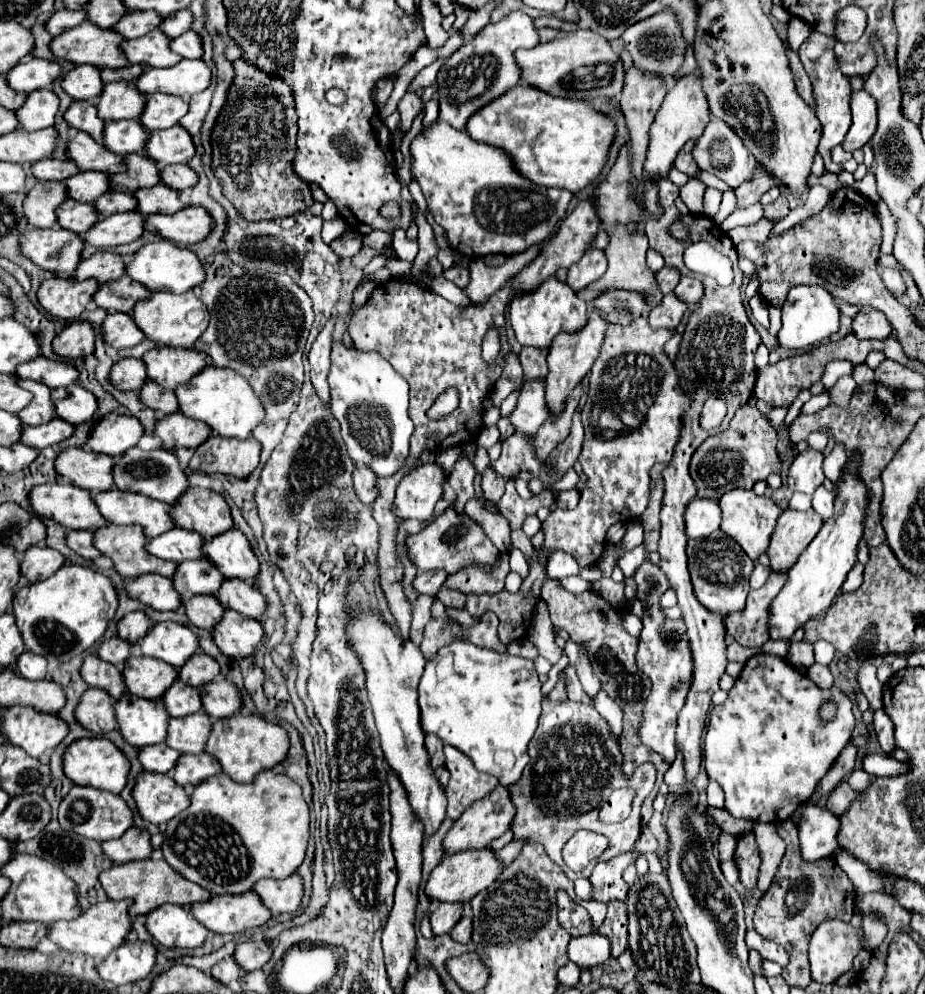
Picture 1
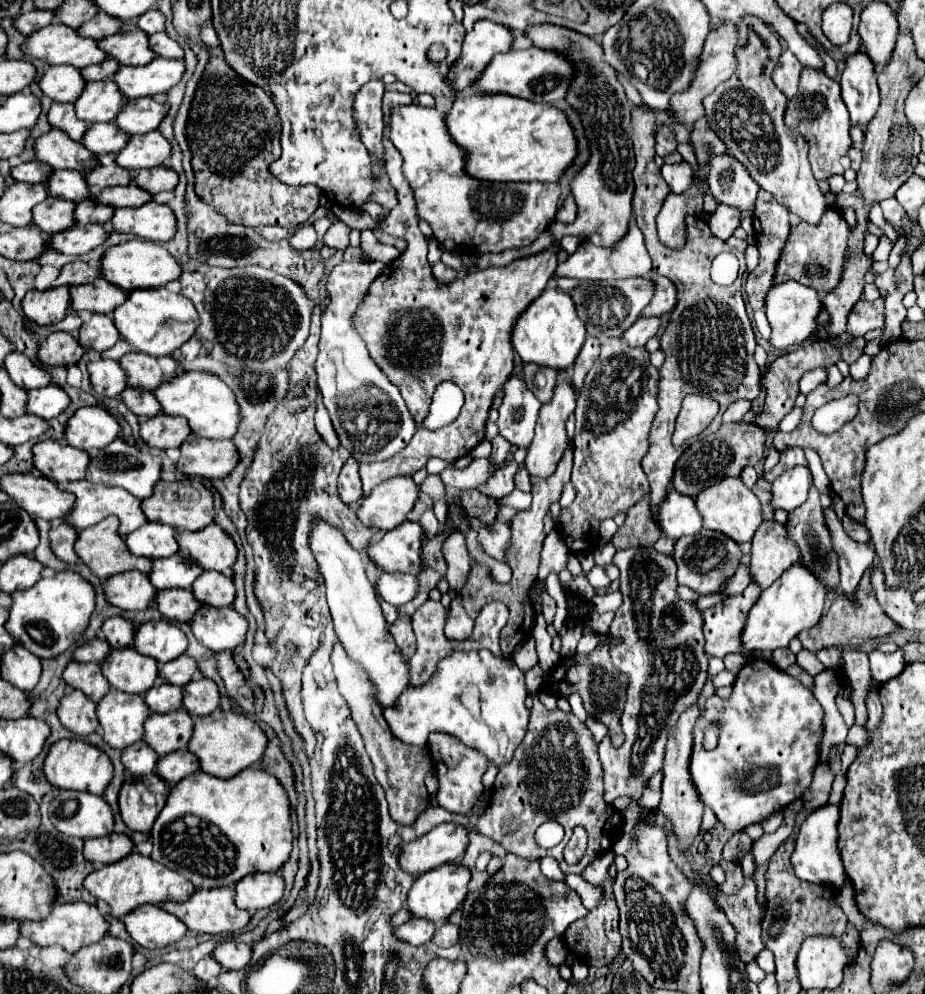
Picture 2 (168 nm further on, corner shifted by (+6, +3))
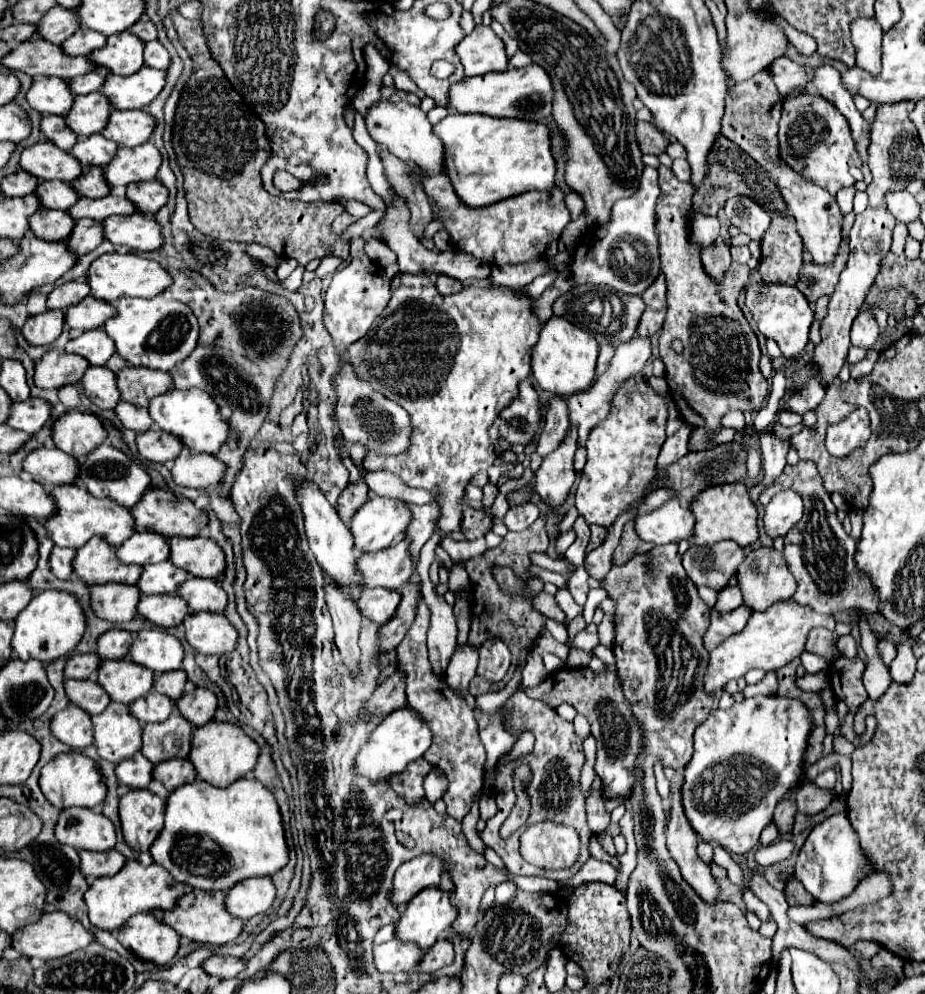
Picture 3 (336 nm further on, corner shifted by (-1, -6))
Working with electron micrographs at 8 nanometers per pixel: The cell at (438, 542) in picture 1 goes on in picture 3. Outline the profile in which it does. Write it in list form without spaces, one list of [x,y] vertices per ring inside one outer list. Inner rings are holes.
[[[404,538],[394,542],[386,550],[376,554],[364,554],[358,560],[358,570],[362,574],[362,588],[400,588],[410,580],[414,572],[412,556],[408,552],[410,540]]]

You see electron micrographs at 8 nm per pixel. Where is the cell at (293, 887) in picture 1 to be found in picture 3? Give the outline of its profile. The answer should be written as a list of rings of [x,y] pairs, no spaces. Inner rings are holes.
[[[246,878],[226,894],[226,910],[242,920],[270,910],[276,898],[276,888],[270,878]]]

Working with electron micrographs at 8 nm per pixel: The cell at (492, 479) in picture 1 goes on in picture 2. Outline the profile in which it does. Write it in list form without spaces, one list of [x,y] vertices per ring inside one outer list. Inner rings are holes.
[[[465,489],[465,491],[461,491],[459,497],[461,497],[459,503],[463,505],[463,509],[469,517],[477,517],[481,523],[487,523],[487,525],[491,525],[497,519],[499,503],[495,497],[483,495],[477,489]]]

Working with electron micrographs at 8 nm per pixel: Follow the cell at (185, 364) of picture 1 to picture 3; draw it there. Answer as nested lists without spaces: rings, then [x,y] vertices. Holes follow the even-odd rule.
[[[126,366],[116,374],[116,384],[120,390],[120,398],[136,404],[148,406],[150,398],[160,396],[172,390],[172,378],[162,370],[146,370],[138,366]]]

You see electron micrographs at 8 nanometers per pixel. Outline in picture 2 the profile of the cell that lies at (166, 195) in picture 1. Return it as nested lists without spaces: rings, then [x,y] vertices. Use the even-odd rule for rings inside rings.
[[[131,183],[127,187],[107,187],[95,199],[99,203],[115,205],[115,207],[139,207],[139,205],[151,201],[153,197],[145,189],[139,189]]]

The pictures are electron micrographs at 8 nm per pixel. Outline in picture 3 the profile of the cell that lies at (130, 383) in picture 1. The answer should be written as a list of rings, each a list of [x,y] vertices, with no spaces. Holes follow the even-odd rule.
[[[88,366],[86,374],[82,376],[82,390],[102,410],[112,410],[120,402],[120,394],[114,382],[114,372],[106,366]]]

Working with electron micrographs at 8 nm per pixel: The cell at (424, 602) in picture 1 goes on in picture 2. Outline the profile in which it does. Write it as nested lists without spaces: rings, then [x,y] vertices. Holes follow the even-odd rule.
[[[399,617],[389,629],[391,629],[391,635],[395,637],[401,653],[409,659],[415,653],[415,635],[411,629],[411,617]]]

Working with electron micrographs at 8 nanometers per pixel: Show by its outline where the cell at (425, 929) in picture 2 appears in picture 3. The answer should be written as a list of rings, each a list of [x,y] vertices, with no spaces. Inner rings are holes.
[[[390,940],[386,944],[374,946],[374,966],[378,972],[410,972],[422,960],[422,950],[412,942]]]

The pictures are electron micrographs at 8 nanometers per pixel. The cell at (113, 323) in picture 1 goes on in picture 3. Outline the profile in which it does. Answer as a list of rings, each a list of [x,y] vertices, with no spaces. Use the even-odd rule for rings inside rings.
[[[96,328],[70,340],[64,350],[68,354],[78,354],[86,358],[92,366],[104,366],[108,358],[114,354],[114,342],[106,336],[102,328]]]

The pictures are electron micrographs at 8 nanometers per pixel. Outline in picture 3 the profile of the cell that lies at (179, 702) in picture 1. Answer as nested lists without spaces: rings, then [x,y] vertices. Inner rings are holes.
[[[148,692],[146,696],[134,700],[128,710],[130,714],[134,714],[134,718],[138,718],[142,724],[148,724],[148,722],[164,722],[170,712],[174,708],[174,702],[158,692]]]

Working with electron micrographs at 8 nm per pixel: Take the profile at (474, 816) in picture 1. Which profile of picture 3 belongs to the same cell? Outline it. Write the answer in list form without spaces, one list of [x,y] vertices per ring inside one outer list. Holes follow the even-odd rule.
[[[422,854],[402,864],[394,874],[394,886],[390,890],[392,906],[402,910],[408,904],[408,900],[412,900],[420,890],[438,886],[442,870],[444,862],[430,854]]]

